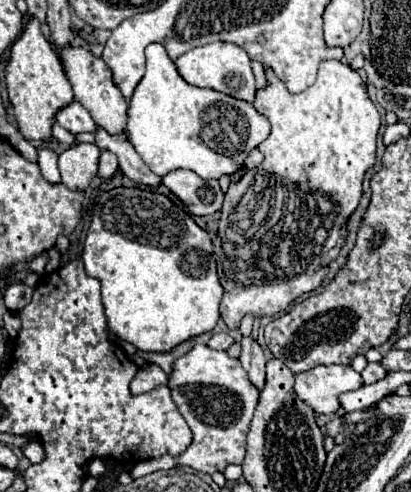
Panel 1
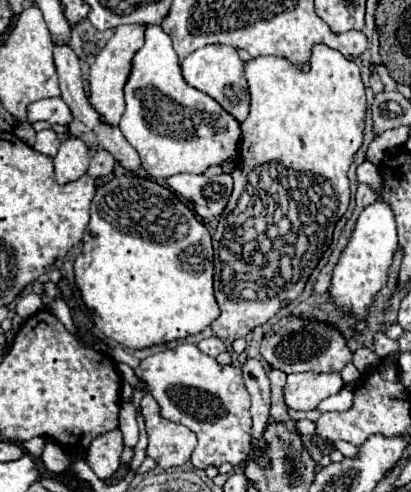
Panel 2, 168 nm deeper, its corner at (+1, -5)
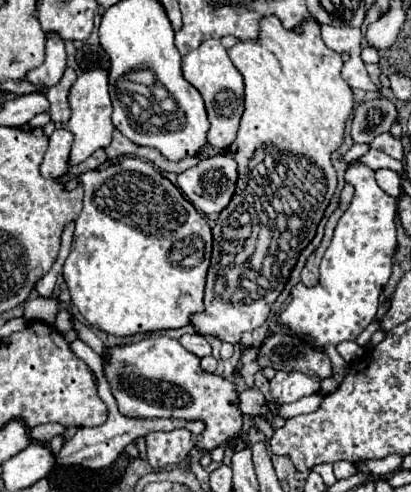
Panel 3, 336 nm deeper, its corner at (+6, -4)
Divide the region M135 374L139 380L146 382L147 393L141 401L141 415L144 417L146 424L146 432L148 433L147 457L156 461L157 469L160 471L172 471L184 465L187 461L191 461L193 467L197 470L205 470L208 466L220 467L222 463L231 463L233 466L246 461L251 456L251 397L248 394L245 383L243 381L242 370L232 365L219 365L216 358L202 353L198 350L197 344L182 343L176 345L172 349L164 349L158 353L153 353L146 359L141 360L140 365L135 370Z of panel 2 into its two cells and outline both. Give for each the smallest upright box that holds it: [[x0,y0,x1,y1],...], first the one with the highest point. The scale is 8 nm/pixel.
[[135,343,251,470],[141,392,198,471]]

